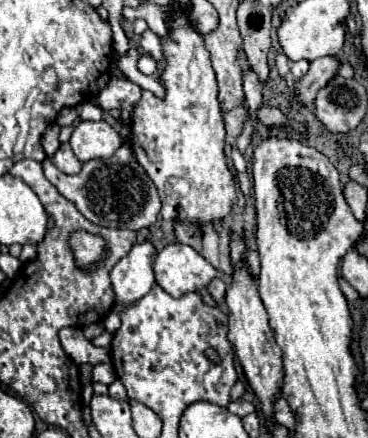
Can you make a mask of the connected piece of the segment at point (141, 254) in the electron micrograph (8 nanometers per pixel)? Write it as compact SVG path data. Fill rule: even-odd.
M144 241L134 245L126 257L122 257L110 273L112 291L114 291L114 313L122 313L126 307L142 299L154 285L152 271L154 247Z

